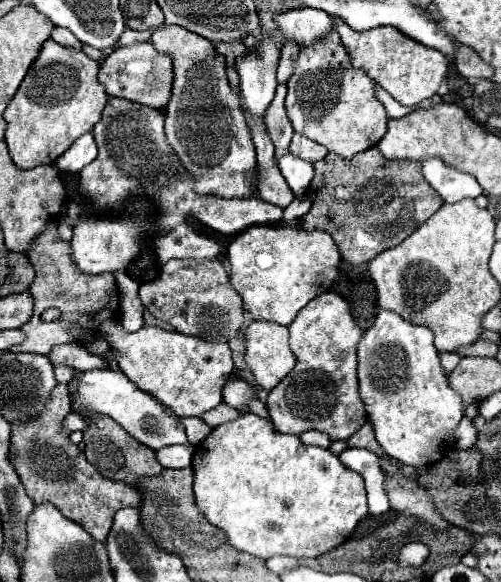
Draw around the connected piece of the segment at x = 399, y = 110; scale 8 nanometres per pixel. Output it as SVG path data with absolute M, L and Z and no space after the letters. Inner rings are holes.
M378 87L376 89L376 95L378 95L378 99L384 103L384 107L386 107L386 111L388 111L388 115L390 117L394 117L394 119L400 119L400 117L406 117L408 113L412 113L416 107L406 107L406 105L400 105L394 97L390 97L390 93L386 93L382 87Z

